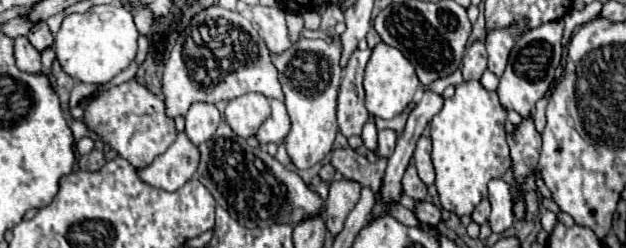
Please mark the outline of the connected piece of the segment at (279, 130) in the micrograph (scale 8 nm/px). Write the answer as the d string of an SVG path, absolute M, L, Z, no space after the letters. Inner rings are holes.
M270 100L272 104L272 114L270 118L260 126L256 138L262 144L274 142L274 144L284 144L286 132L290 132L290 118L286 112L286 106L280 100Z

